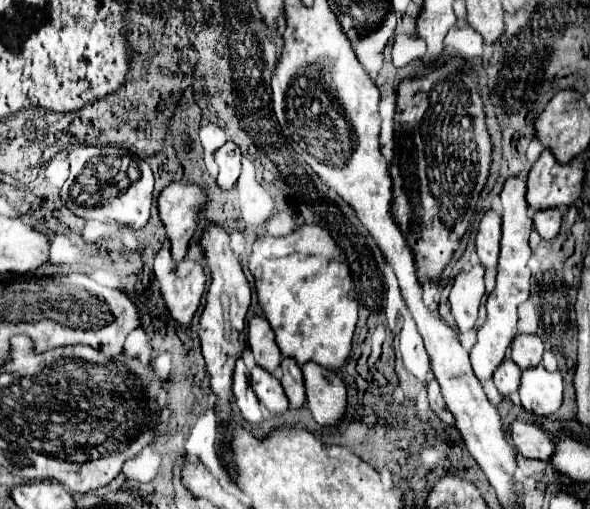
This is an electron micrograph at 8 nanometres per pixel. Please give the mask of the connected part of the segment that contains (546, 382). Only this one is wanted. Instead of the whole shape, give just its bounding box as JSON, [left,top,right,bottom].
[520,365,562,417]

